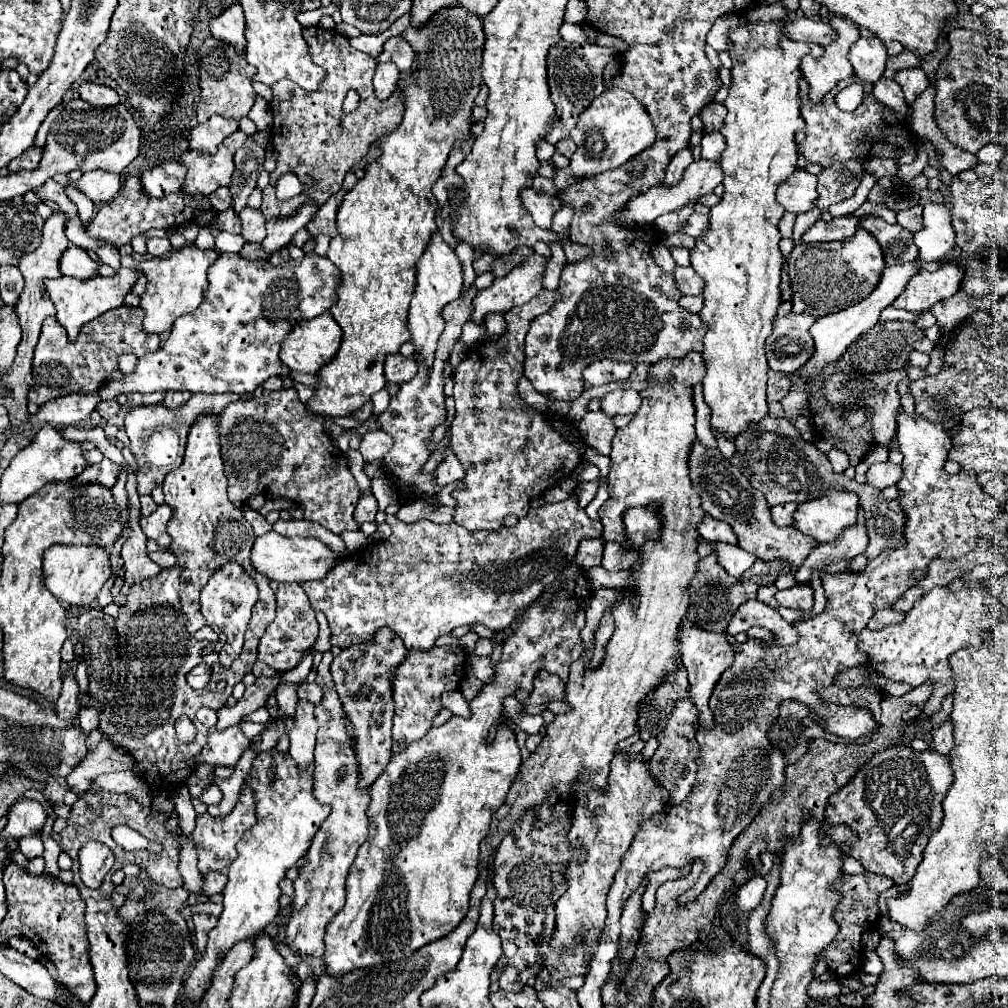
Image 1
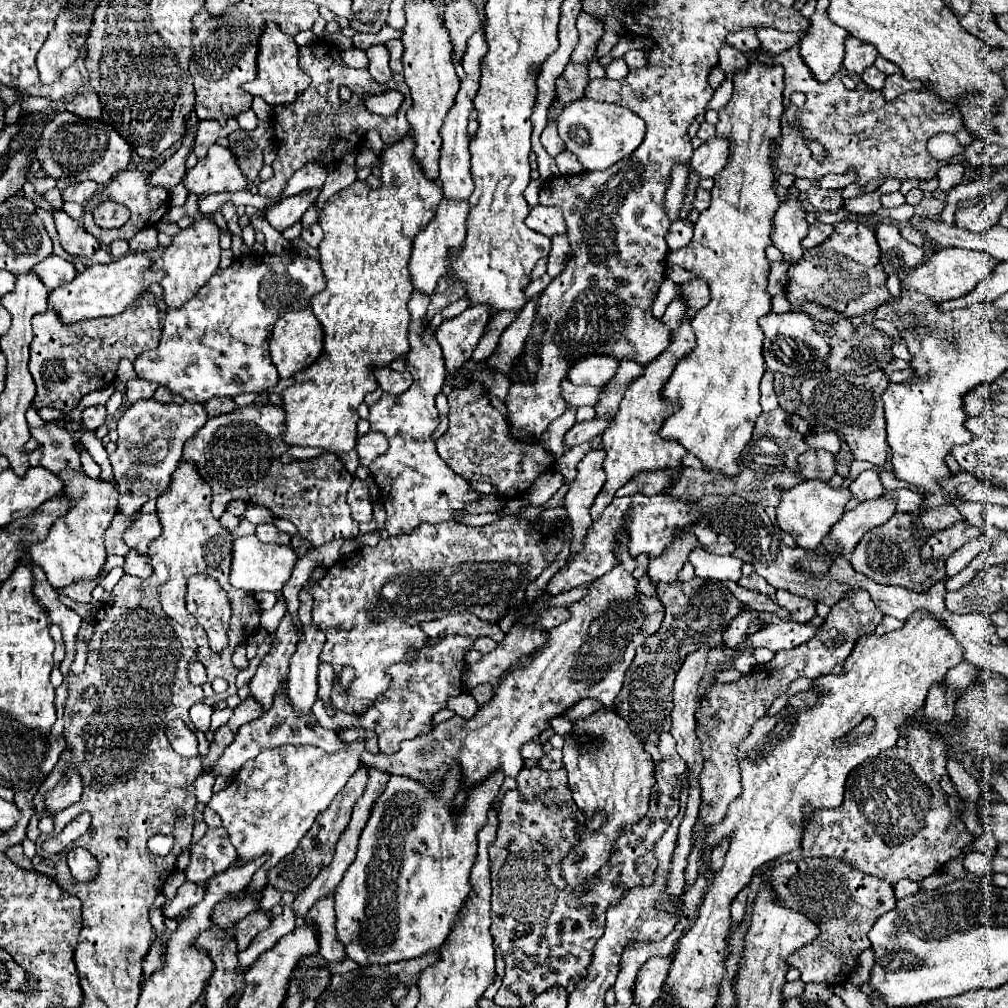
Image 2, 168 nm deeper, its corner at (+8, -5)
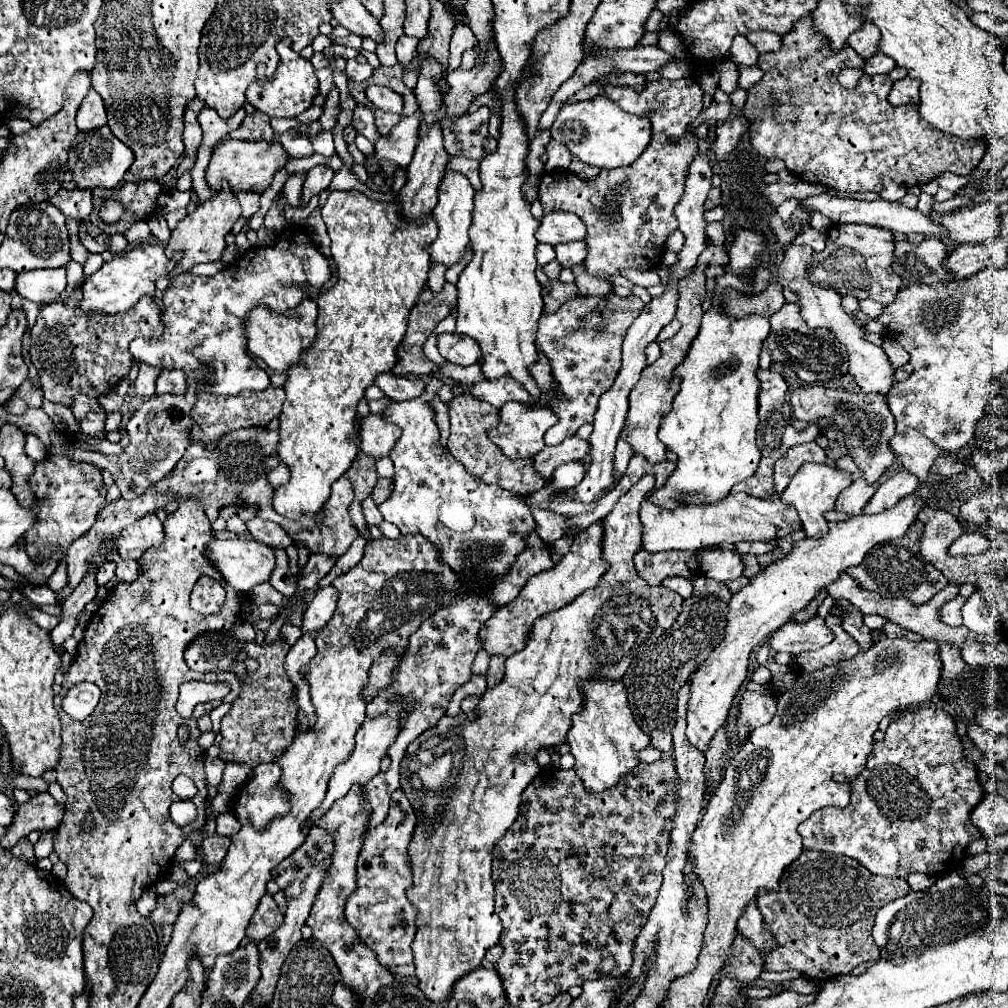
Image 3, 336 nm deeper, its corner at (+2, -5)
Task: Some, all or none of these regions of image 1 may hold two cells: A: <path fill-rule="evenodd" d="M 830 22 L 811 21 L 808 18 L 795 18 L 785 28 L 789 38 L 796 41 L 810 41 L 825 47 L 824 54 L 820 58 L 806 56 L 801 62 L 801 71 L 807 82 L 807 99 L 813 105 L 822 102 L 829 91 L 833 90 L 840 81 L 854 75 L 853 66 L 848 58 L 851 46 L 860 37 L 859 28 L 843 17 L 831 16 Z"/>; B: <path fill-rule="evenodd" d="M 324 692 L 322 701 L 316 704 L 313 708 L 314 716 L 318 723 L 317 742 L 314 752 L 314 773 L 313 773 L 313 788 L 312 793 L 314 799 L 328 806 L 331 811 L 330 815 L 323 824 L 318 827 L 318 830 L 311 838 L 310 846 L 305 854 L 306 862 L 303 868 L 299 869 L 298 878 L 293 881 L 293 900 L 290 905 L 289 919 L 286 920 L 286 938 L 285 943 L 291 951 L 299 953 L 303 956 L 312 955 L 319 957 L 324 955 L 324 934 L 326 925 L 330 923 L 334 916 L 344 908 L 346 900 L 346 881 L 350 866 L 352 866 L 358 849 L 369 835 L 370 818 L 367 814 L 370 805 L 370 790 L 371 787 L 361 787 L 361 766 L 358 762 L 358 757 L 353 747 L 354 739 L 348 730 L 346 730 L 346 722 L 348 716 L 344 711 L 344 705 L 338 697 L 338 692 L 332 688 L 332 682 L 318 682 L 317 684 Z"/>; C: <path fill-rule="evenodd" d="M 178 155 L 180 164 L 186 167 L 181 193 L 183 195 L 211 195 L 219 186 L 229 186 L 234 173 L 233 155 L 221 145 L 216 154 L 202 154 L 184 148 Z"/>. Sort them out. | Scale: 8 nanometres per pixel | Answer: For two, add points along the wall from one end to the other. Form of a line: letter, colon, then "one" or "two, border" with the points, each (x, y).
A: two, border (828, 23), (834, 28), (836, 36), (825, 47)
B: one
C: one

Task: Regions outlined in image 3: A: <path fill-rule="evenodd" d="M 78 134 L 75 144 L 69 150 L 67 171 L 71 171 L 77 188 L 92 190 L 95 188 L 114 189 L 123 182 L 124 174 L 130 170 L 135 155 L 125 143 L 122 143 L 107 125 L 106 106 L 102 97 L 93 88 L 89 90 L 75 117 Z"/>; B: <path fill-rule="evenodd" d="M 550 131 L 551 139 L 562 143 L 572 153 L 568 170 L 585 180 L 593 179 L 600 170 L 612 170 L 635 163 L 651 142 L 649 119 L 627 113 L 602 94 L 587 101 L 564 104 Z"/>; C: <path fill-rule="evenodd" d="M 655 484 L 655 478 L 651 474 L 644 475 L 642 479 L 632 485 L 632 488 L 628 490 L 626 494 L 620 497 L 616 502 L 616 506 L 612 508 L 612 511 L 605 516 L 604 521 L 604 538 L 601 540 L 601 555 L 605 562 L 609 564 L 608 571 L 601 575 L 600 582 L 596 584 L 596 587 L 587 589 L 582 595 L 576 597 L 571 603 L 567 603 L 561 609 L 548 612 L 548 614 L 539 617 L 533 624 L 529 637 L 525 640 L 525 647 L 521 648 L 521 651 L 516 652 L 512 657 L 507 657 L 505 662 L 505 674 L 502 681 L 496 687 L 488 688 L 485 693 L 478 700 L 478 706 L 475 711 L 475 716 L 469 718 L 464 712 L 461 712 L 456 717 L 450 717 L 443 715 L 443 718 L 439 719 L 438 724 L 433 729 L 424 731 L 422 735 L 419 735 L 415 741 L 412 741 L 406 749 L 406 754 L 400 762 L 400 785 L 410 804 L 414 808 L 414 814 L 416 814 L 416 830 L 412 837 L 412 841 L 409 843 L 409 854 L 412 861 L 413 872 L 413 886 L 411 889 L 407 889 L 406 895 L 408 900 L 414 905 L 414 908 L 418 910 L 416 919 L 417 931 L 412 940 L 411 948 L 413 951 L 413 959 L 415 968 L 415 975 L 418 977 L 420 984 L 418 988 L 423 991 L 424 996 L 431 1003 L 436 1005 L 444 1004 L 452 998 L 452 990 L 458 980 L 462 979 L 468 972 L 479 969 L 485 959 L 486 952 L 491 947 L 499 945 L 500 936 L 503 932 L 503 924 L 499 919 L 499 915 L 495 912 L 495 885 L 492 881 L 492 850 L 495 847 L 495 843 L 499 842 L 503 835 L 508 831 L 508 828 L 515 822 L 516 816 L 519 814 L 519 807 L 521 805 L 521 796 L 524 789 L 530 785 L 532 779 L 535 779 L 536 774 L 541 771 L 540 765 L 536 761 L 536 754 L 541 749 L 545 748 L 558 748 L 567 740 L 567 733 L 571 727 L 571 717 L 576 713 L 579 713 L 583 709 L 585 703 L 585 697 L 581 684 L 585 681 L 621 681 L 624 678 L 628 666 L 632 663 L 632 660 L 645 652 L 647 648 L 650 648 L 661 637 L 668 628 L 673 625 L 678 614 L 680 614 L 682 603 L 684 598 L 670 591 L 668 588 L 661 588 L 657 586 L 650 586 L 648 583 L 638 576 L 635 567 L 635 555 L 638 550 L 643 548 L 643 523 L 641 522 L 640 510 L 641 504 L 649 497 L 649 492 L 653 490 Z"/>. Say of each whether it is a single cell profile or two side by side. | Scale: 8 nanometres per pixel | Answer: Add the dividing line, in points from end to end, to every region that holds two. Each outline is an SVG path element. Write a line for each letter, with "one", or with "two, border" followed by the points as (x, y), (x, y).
A: two, border (106, 124), (97, 126), (94, 129), (79, 131)
B: two, border (573, 158), (579, 158), (587, 164), (600, 169)
C: one

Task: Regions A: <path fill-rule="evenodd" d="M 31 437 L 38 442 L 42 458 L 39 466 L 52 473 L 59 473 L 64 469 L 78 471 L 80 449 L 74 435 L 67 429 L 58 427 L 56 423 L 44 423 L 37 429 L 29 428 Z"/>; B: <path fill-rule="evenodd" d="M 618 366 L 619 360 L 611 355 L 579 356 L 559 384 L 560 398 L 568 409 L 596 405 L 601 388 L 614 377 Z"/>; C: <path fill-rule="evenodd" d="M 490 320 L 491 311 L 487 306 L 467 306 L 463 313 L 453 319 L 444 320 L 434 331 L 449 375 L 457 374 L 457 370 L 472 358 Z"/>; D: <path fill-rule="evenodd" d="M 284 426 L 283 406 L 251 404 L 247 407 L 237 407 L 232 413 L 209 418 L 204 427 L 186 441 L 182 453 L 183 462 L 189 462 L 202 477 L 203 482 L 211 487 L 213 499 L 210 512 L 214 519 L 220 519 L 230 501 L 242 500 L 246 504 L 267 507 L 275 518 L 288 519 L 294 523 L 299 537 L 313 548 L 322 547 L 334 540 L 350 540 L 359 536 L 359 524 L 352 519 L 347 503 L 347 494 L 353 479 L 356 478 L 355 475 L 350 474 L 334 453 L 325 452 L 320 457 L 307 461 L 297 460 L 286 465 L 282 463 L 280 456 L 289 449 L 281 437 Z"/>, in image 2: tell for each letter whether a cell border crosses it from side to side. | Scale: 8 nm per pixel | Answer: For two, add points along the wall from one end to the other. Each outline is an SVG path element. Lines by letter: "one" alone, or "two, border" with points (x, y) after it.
A: one
B: two, border (567, 378), (570, 383), (577, 385), (601, 387)
C: one
D: one

